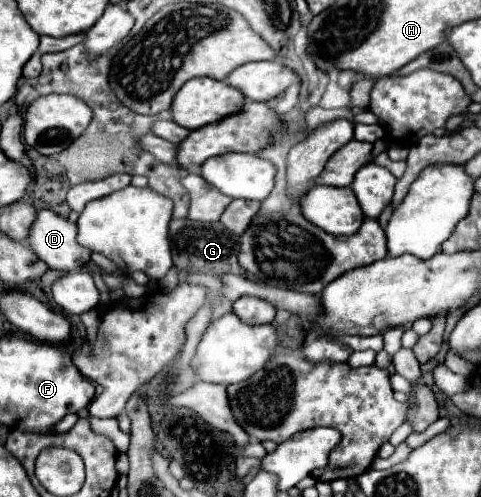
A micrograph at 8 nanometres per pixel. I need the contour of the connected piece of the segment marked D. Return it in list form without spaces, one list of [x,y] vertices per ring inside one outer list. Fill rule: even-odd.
[[[47,208],[37,212],[29,246],[51,270],[71,272],[91,260],[91,250],[77,242],[77,224]]]

